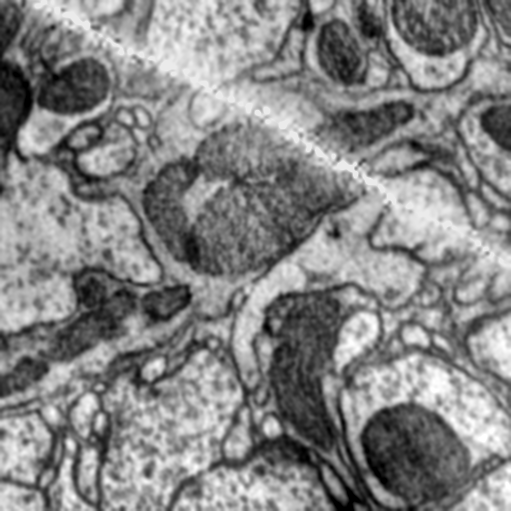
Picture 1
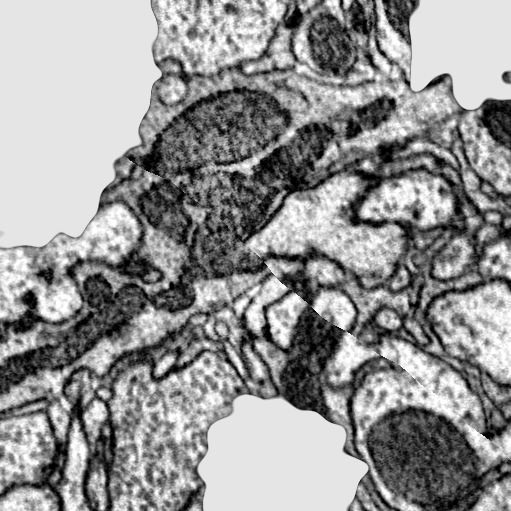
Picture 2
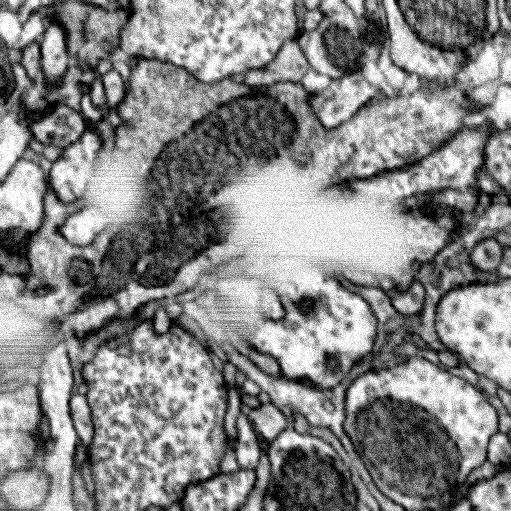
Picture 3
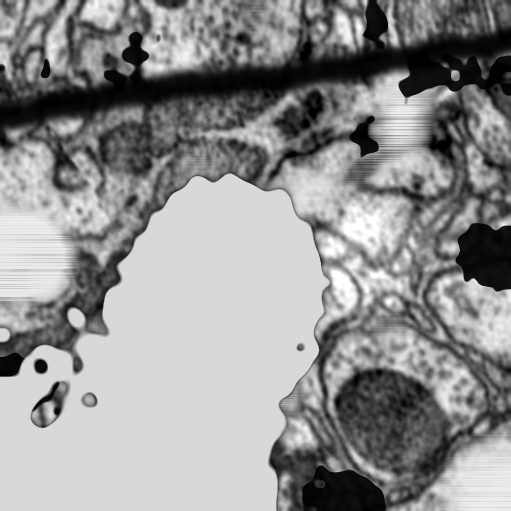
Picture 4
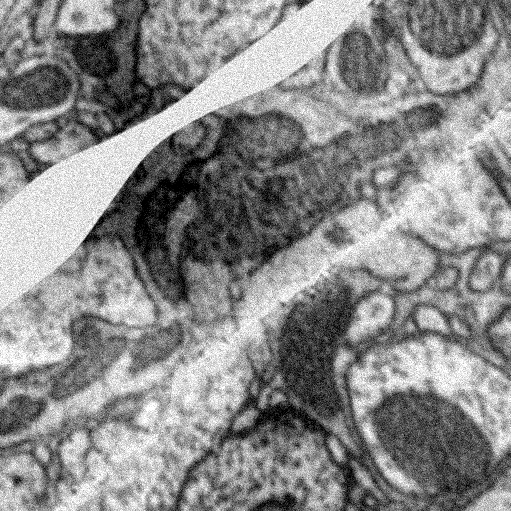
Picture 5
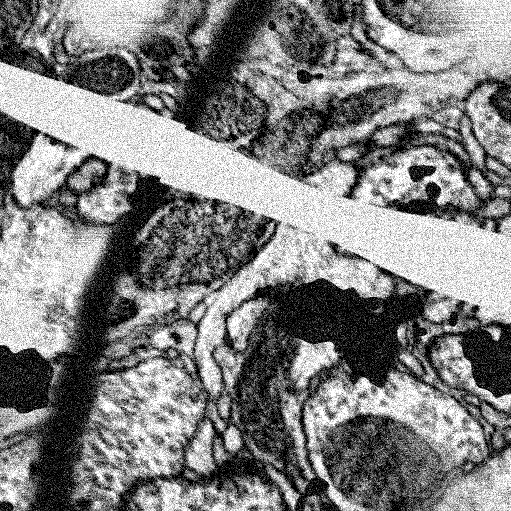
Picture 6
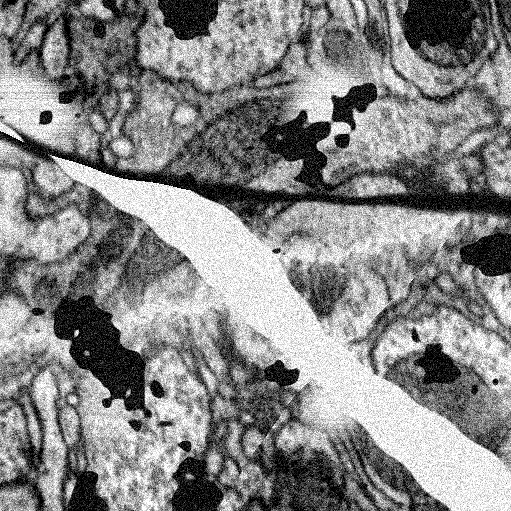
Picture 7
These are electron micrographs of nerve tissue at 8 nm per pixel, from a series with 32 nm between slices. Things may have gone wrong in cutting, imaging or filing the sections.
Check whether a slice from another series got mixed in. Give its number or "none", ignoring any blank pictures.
none

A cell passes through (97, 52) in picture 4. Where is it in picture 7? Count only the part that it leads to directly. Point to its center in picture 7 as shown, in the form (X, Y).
(99, 50)

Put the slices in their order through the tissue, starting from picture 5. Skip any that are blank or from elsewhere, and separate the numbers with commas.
5, 1, 6, 2, 4, 7, 3

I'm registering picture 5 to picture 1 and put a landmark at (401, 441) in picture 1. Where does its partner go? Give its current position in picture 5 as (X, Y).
(419, 427)

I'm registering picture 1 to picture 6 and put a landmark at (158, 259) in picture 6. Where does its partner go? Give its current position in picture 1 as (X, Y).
(205, 241)

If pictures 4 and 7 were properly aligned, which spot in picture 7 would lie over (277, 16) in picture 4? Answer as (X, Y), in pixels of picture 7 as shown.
(282, 1)

